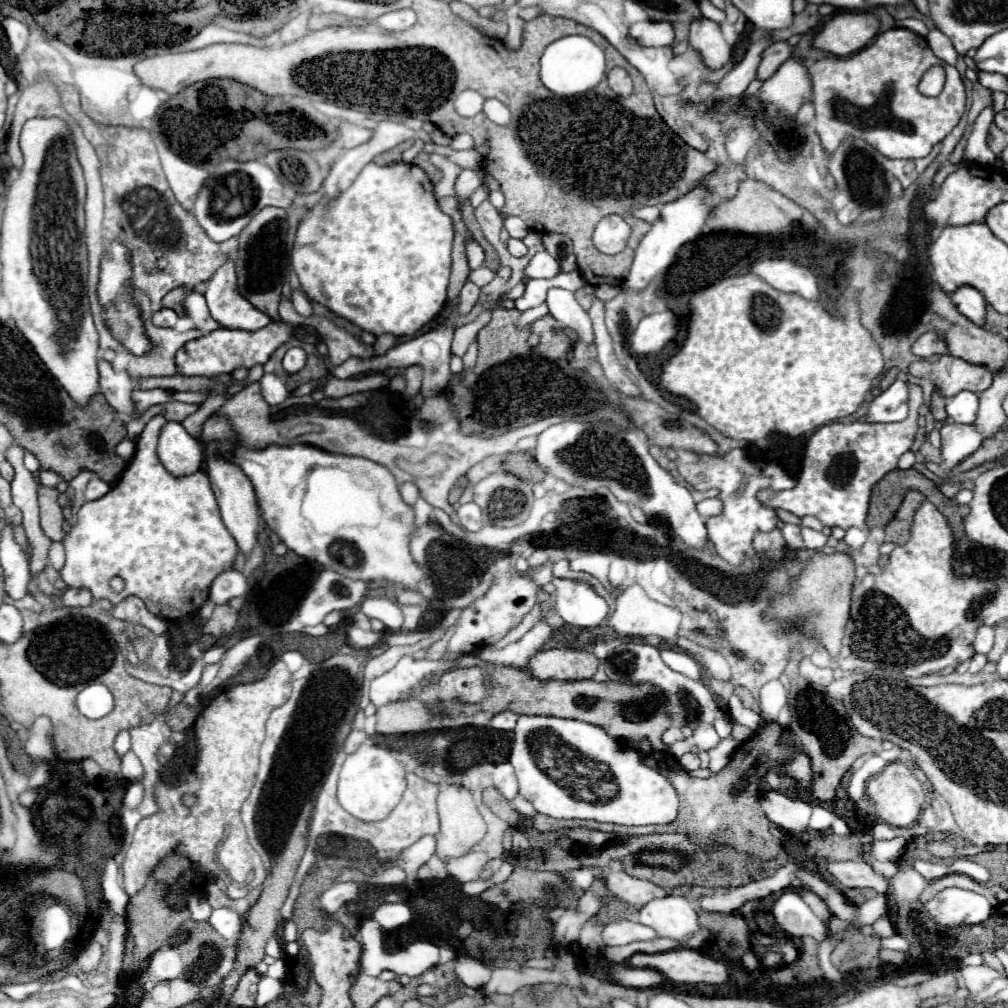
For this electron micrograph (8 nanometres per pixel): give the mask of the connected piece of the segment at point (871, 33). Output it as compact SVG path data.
M835 13L811 39L811 47L837 57L861 51L879 31L881 21L873 13Z

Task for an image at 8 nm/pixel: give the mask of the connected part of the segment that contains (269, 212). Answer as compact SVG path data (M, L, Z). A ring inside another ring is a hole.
M279 207L261 209L251 223L239 233L239 253L237 253L237 287L239 293L259 311L277 319L277 305L281 299L283 275L289 265L285 235L287 235L287 213Z

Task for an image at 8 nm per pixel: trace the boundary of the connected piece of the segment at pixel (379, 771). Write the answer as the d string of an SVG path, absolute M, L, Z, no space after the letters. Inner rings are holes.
M363 743L355 753L347 755L341 767L337 799L349 815L353 815L359 821L371 823L387 819L387 815L401 801L405 787L407 787L407 765L401 753L383 749L373 743Z

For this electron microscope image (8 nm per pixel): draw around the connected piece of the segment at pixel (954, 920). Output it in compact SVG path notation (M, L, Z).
M943 889L929 903L927 911L939 925L977 925L991 915L991 903L987 897L967 889Z

